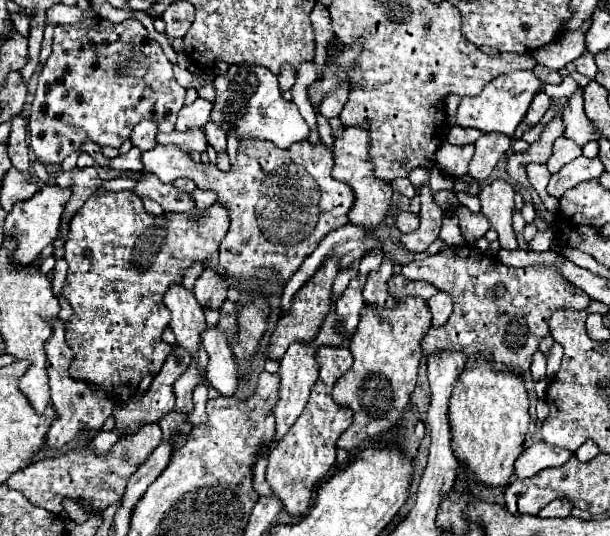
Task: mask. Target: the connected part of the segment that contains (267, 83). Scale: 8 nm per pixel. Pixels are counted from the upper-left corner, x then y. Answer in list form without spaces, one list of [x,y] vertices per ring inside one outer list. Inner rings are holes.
[[[256,63],[230,65],[224,75],[218,75],[214,87],[216,101],[210,119],[224,131],[236,129],[238,137],[252,135],[256,139],[268,139],[282,149],[308,139],[310,127],[298,113],[298,107],[282,97],[282,93],[278,91],[278,79],[270,69]]]

